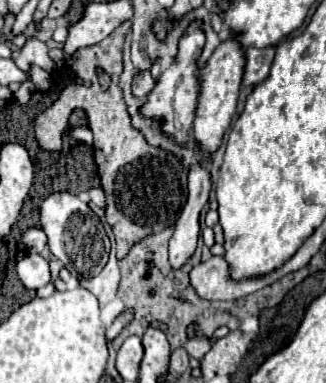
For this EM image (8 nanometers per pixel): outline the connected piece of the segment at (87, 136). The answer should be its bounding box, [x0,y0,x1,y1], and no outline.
[65,126,93,147]

